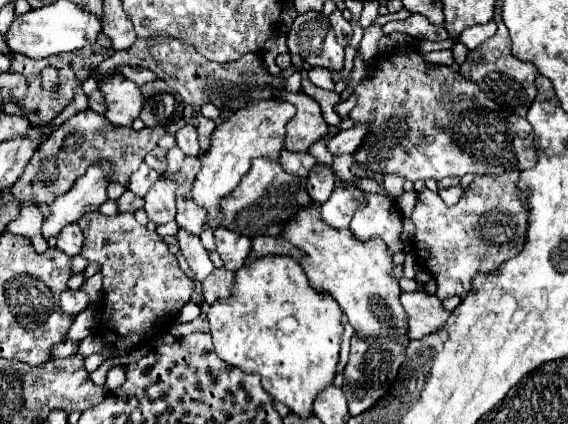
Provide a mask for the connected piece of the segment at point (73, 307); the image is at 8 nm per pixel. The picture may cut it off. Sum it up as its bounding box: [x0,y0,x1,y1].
[60,291,88,315]

